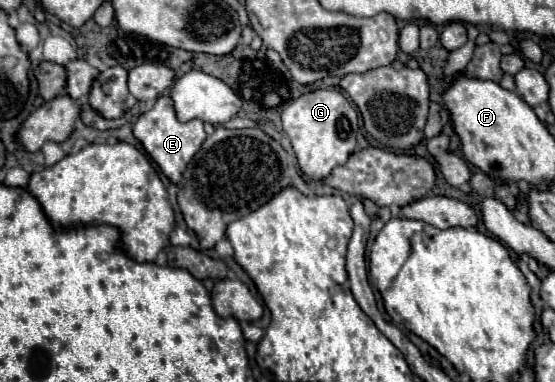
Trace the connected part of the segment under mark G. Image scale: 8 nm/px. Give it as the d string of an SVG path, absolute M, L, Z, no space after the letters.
M316 89L294 99L282 111L282 127L290 137L302 173L310 181L324 181L334 167L346 163L360 131L356 109L338 89Z

